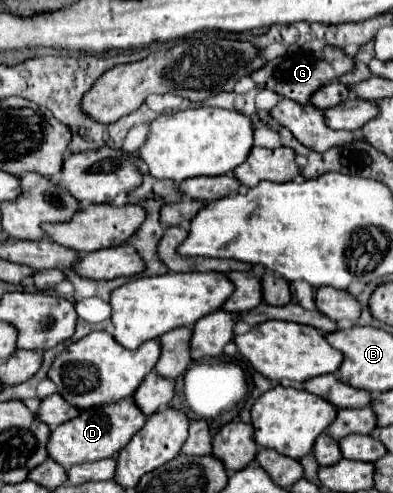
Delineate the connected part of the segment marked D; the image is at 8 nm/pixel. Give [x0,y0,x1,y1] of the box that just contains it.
[46,398,146,470]

